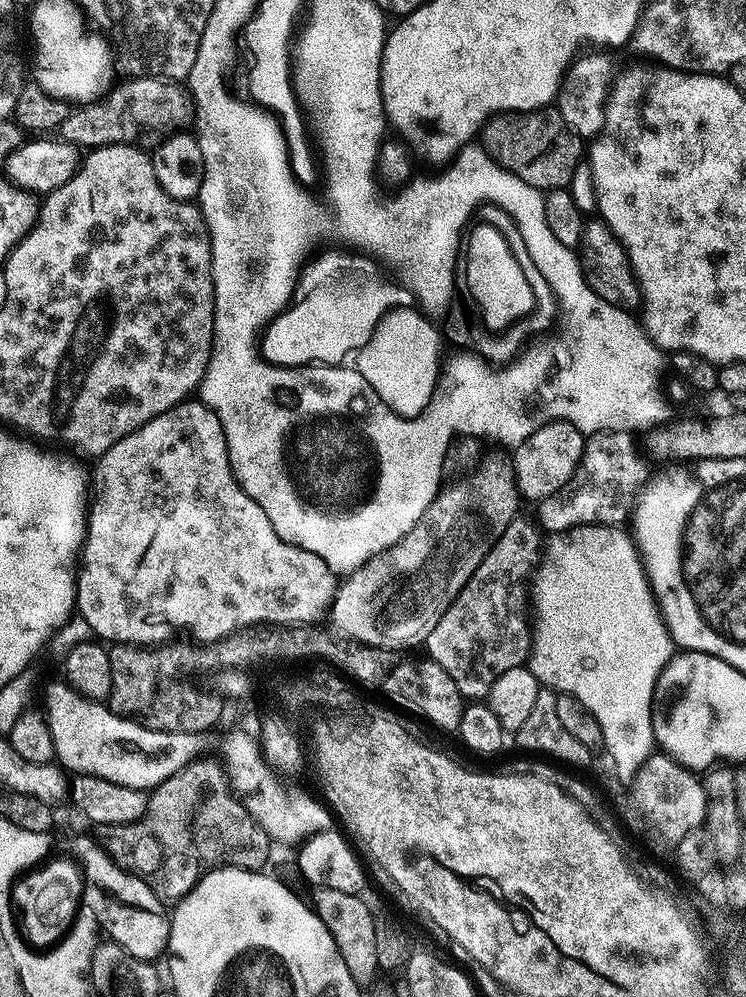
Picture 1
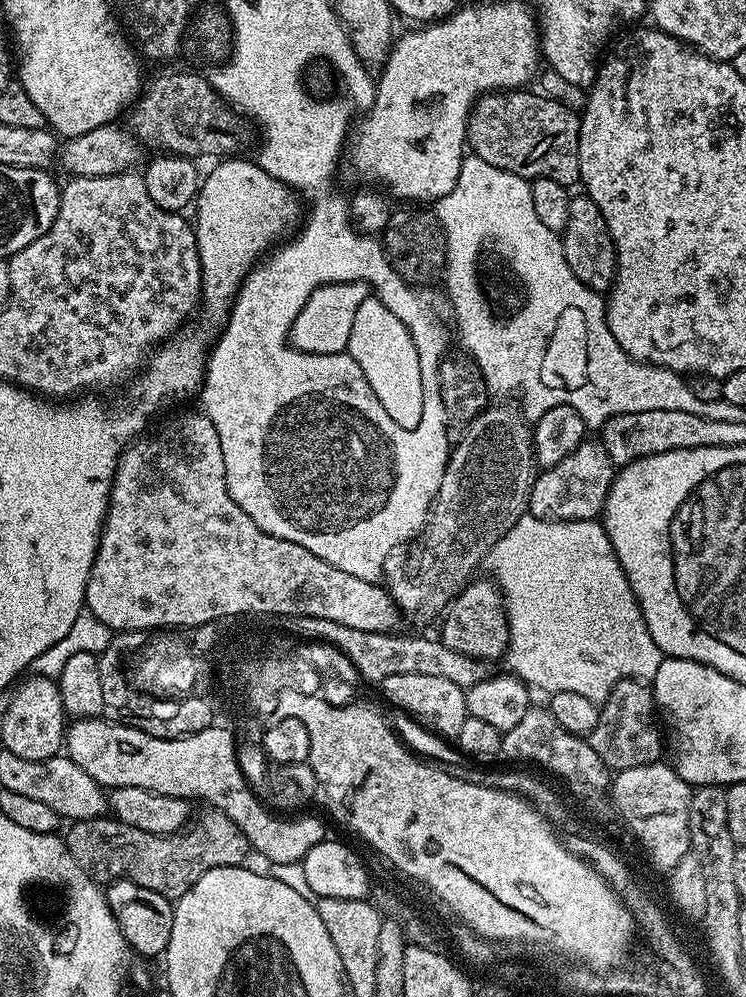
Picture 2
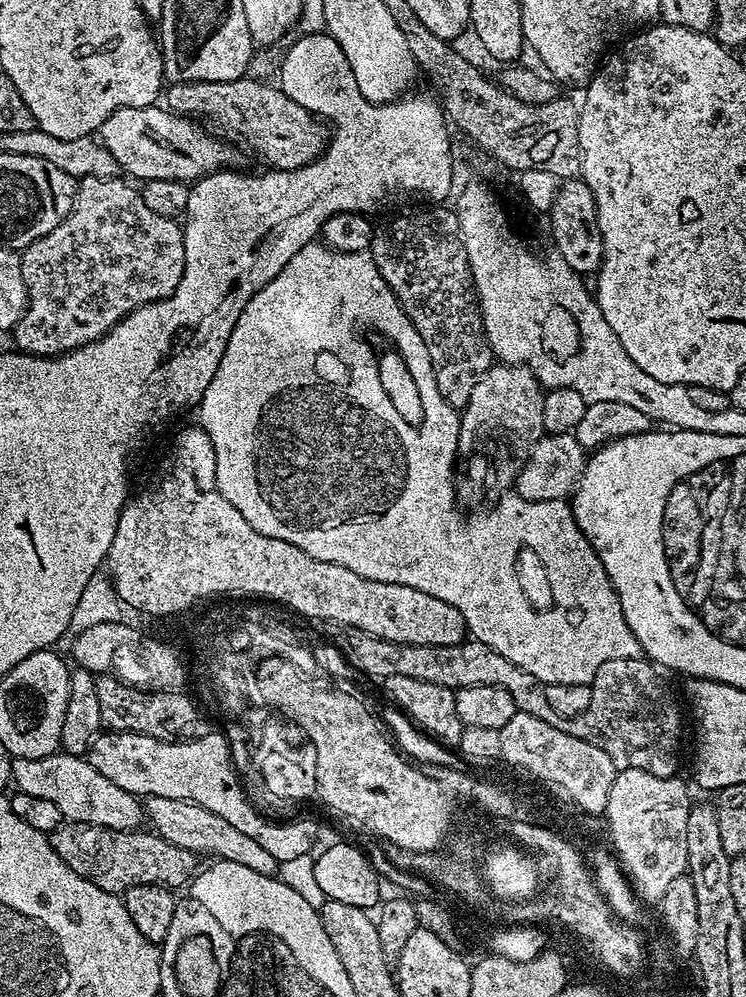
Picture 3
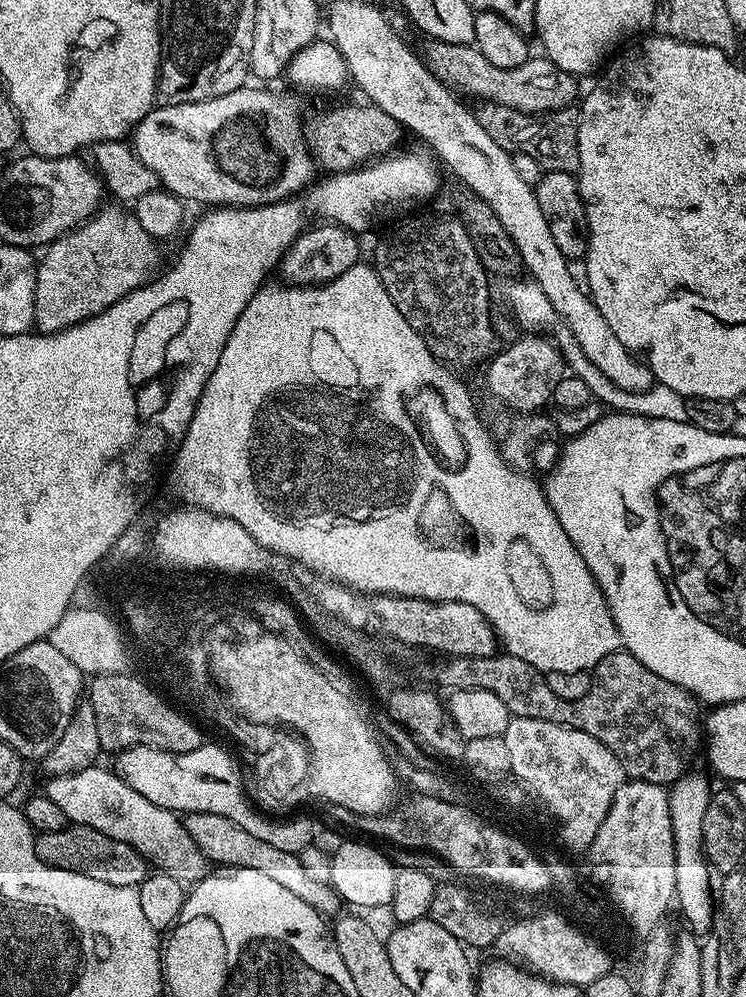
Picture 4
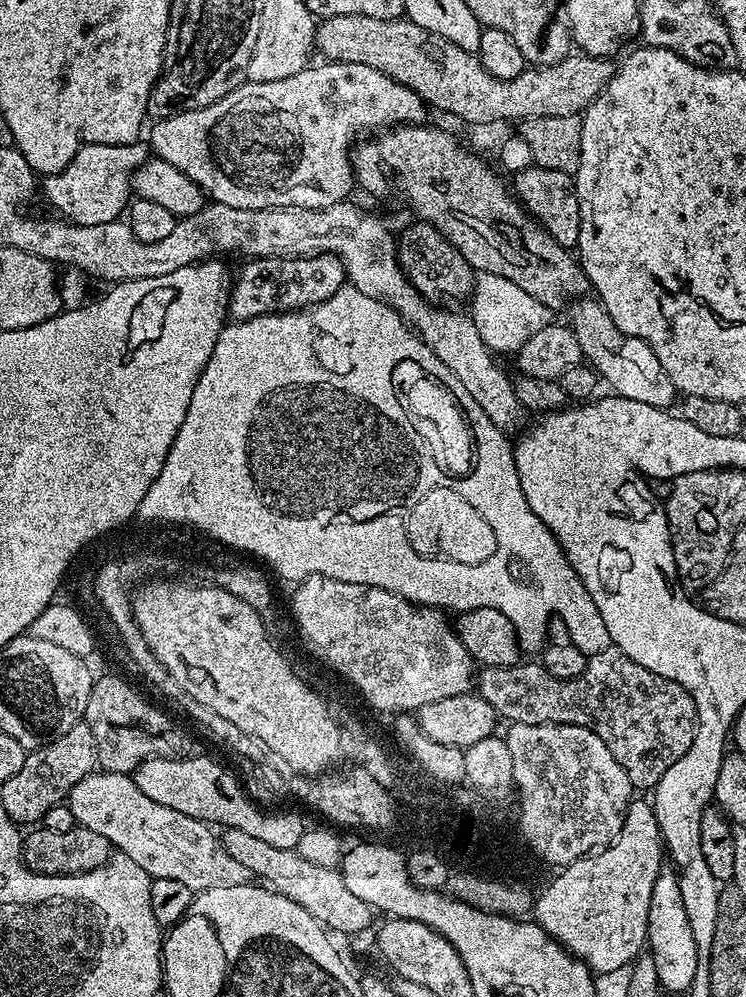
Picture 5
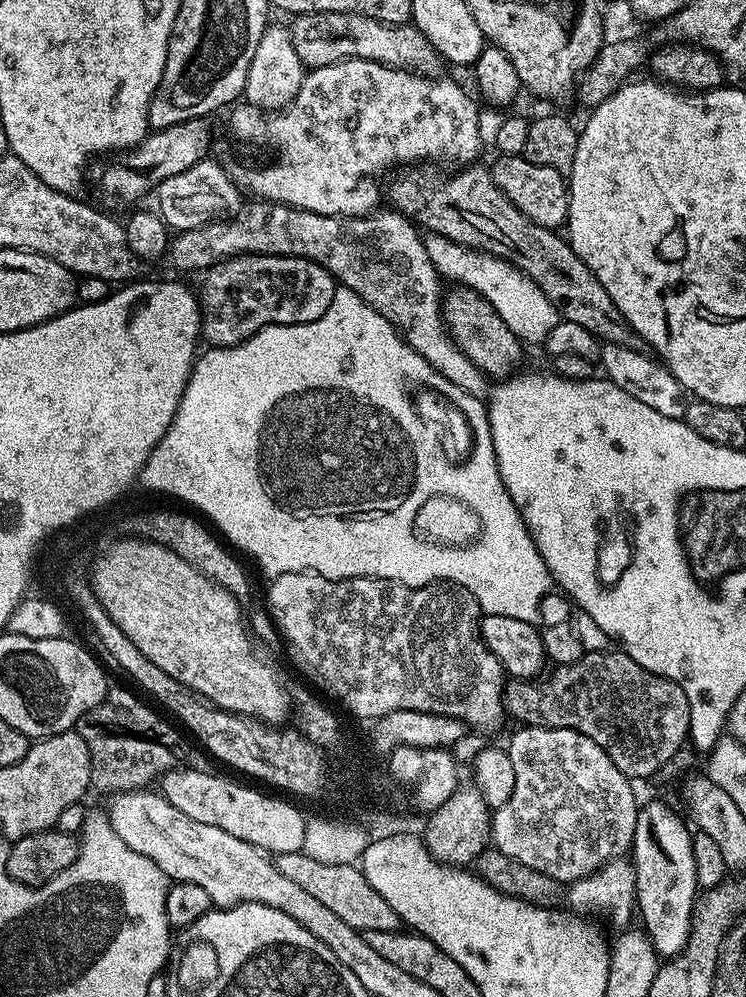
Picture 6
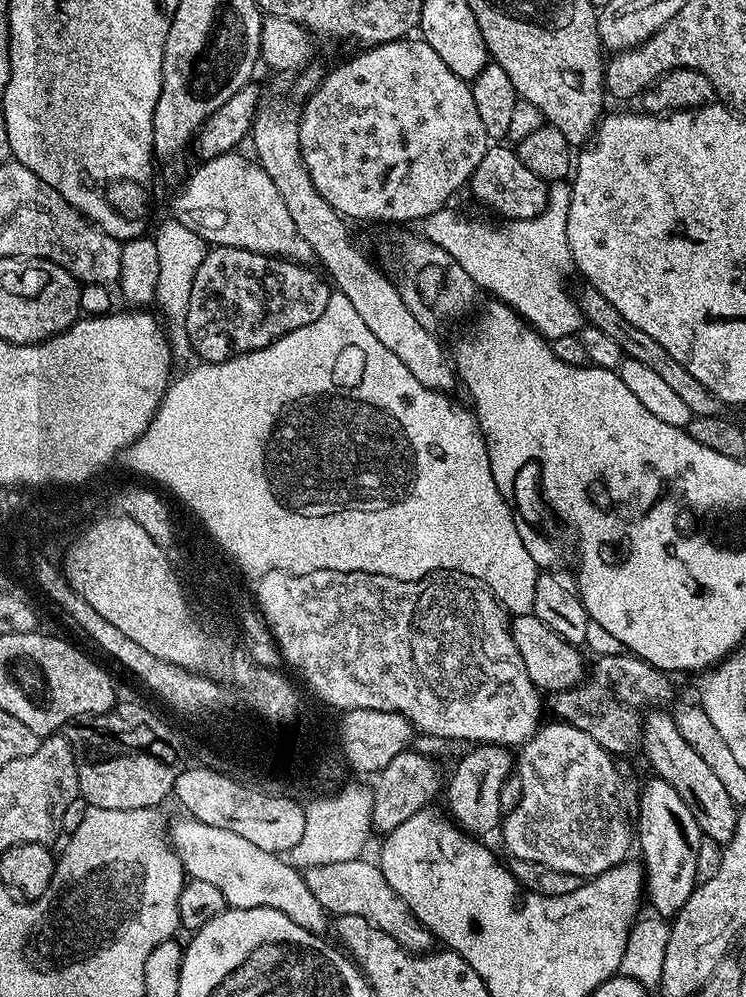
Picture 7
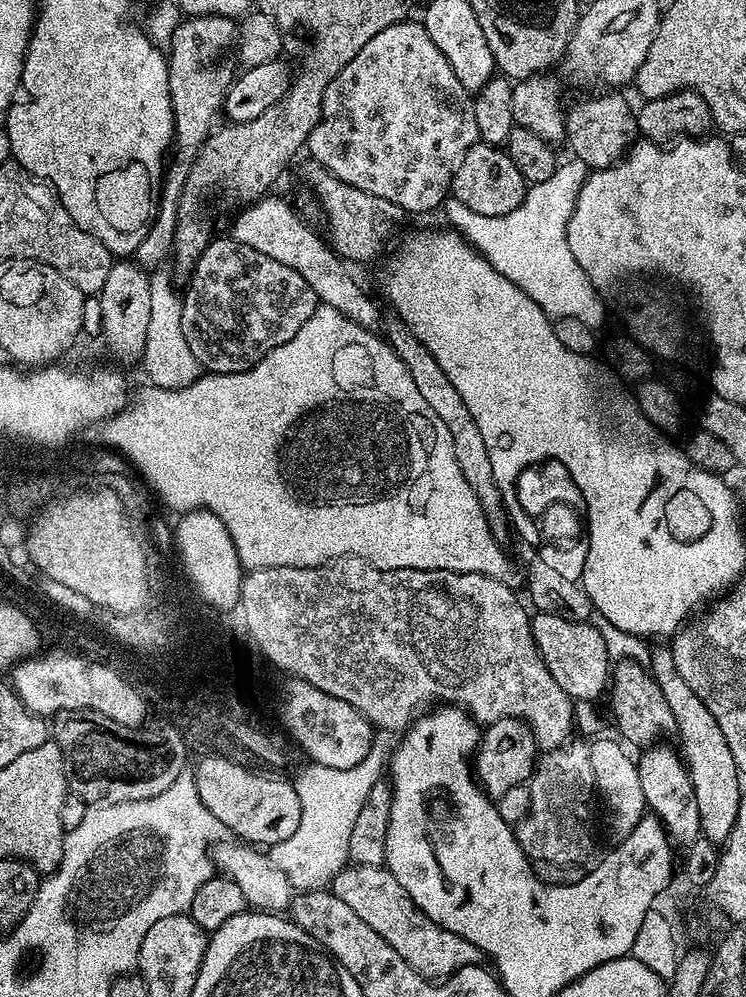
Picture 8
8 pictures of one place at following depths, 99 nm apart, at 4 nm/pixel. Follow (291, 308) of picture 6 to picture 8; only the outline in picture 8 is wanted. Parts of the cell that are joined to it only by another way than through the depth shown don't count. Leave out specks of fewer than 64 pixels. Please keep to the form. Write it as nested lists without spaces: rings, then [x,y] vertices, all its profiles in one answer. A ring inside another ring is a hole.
[[[230,236],[215,237],[208,244],[199,256],[188,283],[190,289],[187,292],[185,290],[182,296],[182,334],[201,369],[210,374],[244,373],[252,369],[270,350],[294,338],[319,304],[314,290],[290,266],[285,266]]]

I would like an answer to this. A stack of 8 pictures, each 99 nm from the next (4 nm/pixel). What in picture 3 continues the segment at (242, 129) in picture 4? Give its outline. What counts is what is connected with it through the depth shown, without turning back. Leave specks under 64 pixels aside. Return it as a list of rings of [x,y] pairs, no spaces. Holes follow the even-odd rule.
[[[164,106],[114,110],[110,118],[102,122],[98,133],[100,143],[104,144],[106,150],[117,160],[119,171],[127,174],[133,181],[137,180],[136,182],[145,180],[195,182],[200,177],[217,171],[219,164],[216,163],[219,162],[220,156],[216,153],[216,144],[212,138],[213,133],[201,127],[195,119],[178,116]]]

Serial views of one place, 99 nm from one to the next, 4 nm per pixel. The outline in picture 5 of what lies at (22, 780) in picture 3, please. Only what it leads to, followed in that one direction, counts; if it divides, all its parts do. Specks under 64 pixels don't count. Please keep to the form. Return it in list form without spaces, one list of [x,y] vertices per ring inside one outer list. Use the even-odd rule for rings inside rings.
[[[97,770],[91,776],[82,778],[74,790],[70,790],[67,806],[74,814],[77,825],[94,830],[94,834],[102,834],[119,855],[130,858],[130,862],[138,862],[142,870],[153,878],[174,878],[174,882],[182,882],[192,888],[193,893],[199,894],[208,888],[222,886],[242,886],[253,879],[252,872],[242,866],[242,862],[232,858],[224,849],[221,837],[216,836],[211,827],[203,820],[195,820],[186,814],[178,814],[178,810],[170,810],[170,806],[161,806],[146,798],[142,790],[138,790],[135,779],[131,775],[123,776]]]

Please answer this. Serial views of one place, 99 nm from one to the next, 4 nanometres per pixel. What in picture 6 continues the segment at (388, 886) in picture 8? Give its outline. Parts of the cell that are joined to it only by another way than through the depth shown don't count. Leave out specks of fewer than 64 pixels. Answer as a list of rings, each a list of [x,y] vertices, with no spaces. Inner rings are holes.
[[[303,850],[299,852],[281,852],[275,857],[276,868],[282,872],[283,877],[290,878],[297,886],[302,886],[306,894],[318,898],[322,906],[338,914],[342,922],[348,923],[357,932],[363,934],[374,930],[397,931],[398,921],[394,910],[386,900],[374,890],[364,877],[356,864],[327,864],[317,862],[314,858],[307,856]]]

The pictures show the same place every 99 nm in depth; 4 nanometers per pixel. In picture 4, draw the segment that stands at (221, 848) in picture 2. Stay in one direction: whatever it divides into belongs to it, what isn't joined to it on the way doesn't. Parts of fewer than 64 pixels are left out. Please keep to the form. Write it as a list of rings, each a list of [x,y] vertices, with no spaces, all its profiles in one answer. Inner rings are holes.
[[[69,823],[68,827],[62,830],[39,833],[36,837],[36,853],[42,862],[46,862],[46,866],[54,866],[58,870],[74,870],[74,874],[86,874],[86,878],[94,878],[97,882],[110,882],[110,886],[135,888],[150,875],[149,861],[145,860],[141,852],[134,850],[134,846],[118,842],[118,838],[110,838],[85,824]]]

